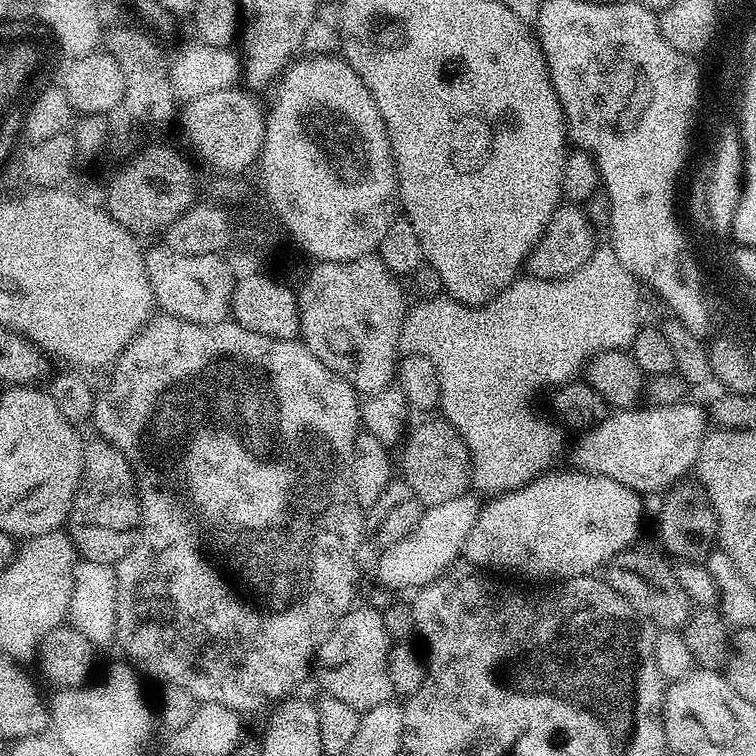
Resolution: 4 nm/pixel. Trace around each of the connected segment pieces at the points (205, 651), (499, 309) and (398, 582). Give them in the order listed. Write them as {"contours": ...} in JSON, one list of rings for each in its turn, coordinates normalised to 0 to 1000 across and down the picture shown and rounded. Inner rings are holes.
{"contours":[[[[206,415],[197,422],[196,427],[175,446],[175,451],[153,472],[151,485],[147,488],[148,504],[143,515],[135,517],[127,525],[127,536],[122,544],[120,560],[127,561],[131,581],[142,582],[143,586],[160,598],[169,607],[175,623],[183,636],[183,655],[185,659],[185,692],[180,705],[180,714],[175,718],[175,726],[160,738],[153,753],[153,840],[152,851],[159,851],[159,857],[165,862],[168,872],[192,896],[202,894],[212,899],[213,906],[229,905],[241,907],[259,927],[266,931],[287,931],[288,934],[304,934],[304,939],[319,944],[339,942],[343,937],[364,933],[366,929],[385,922],[386,915],[402,899],[402,888],[409,888],[410,880],[417,874],[418,864],[423,860],[423,852],[442,833],[442,828],[450,821],[451,815],[467,804],[471,794],[471,766],[479,762],[472,751],[470,733],[476,718],[484,714],[484,683],[479,676],[476,665],[468,659],[468,648],[463,638],[463,606],[471,573],[478,570],[478,536],[479,529],[471,515],[463,511],[442,489],[437,489],[396,448],[380,450],[378,447],[357,447],[352,442],[336,442],[336,437],[325,437],[325,431],[308,426],[306,422],[295,423],[291,429],[258,429],[250,423],[242,423],[234,418],[221,415]]],[[[794,325],[784,332],[783,340],[766,357],[753,365],[745,365],[741,370],[684,368],[677,372],[673,381],[660,386],[652,397],[634,405],[608,402],[601,396],[587,394],[587,413],[593,413],[593,418],[598,418],[598,413],[603,413],[603,418],[598,418],[598,423],[587,423],[587,429],[582,429],[582,407],[571,407],[571,394],[557,396],[550,399],[556,402],[545,402],[538,409],[537,417],[550,418],[550,429],[556,429],[556,434],[550,434],[550,444],[556,444],[556,450],[566,450],[566,455],[561,455],[560,467],[563,474],[569,474],[574,479],[574,489],[579,489],[579,500],[582,501],[581,544],[585,546],[586,554],[598,561],[601,569],[606,569],[611,585],[616,585],[616,595],[624,612],[622,640],[626,647],[631,646],[631,648],[628,647],[631,652],[665,653],[679,651],[681,646],[690,646],[694,640],[708,635],[726,618],[724,614],[739,601],[741,591],[746,587],[747,567],[734,554],[726,553],[724,556],[722,552],[713,550],[702,540],[704,528],[708,526],[709,519],[717,517],[718,513],[730,516],[739,509],[751,507],[766,493],[762,492],[766,487],[769,491],[778,478],[794,466],[806,466],[813,460],[835,462],[839,447],[847,440],[849,433],[849,425],[847,425],[847,385],[849,385],[849,381],[841,366],[828,357],[828,352],[823,347],[817,347],[811,328]],[[582,439],[587,439],[587,444],[593,444],[593,450],[582,450]]],[[[624,653],[602,656],[595,659],[595,664],[585,664],[585,669],[560,673],[553,696],[548,696],[537,712],[504,729],[495,753],[495,762],[503,766],[499,769],[515,780],[549,780],[574,770],[574,765],[583,762],[597,746],[612,737],[616,712],[622,712],[622,701],[627,701],[627,690],[638,671],[636,663],[628,659]]]]}

